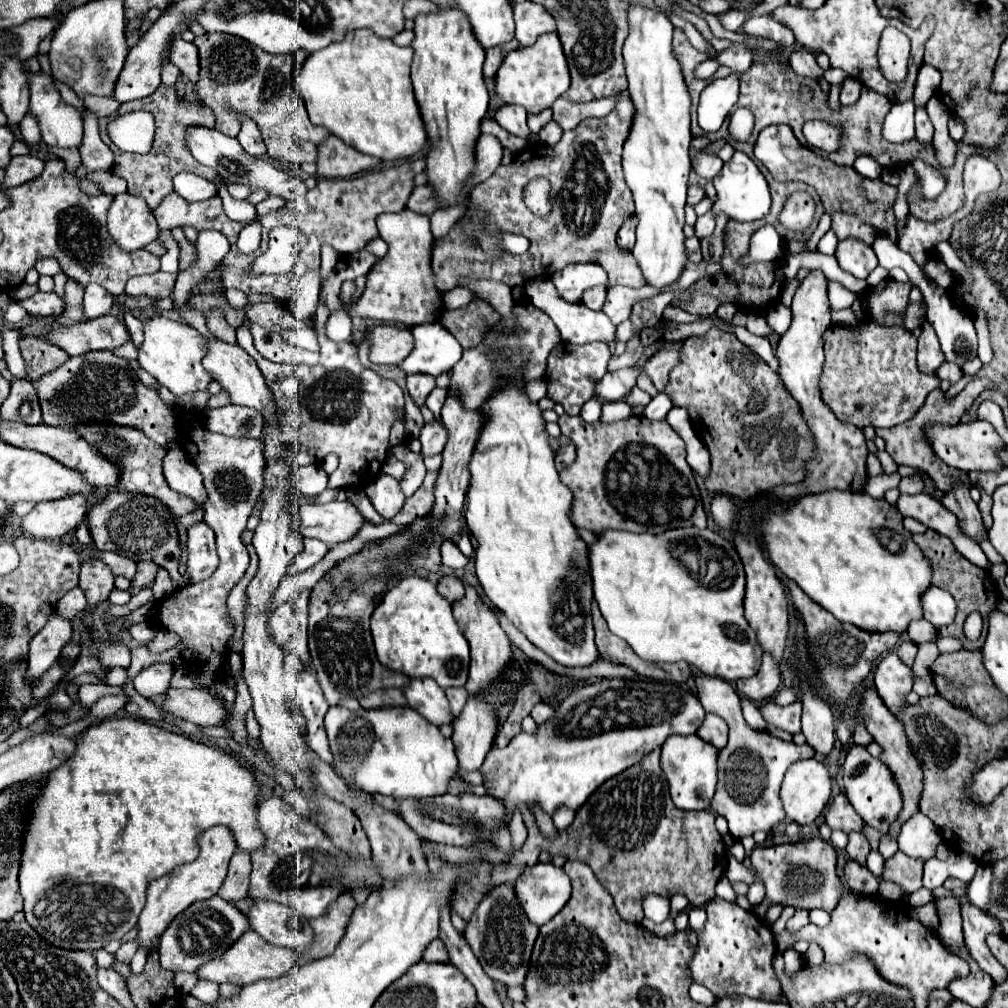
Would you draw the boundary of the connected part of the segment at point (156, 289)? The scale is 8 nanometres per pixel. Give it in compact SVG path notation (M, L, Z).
M157 272L151 276L137 276L127 282L125 294L129 296L171 296L177 274Z

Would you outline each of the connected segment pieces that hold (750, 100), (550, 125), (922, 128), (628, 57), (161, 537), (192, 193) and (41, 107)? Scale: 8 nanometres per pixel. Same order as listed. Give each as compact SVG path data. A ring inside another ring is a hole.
M767 52L767 54L759 54L755 64L743 72L739 76L741 80L741 94L739 94L739 100L735 104L735 108L747 108L753 112L755 116L755 126L753 126L753 134L747 142L741 143L733 140L728 132L728 125L730 122L730 117L725 119L725 124L715 132L715 134L707 134L711 136L711 140L717 140L717 138L727 139L727 142L730 143L736 150L741 150L745 152L755 163L756 158L754 156L753 147L754 143L757 140L759 132L769 126L769 124L789 124L793 134L797 136L797 140L803 142L803 146L809 146L801 128L807 120L825 120L825 94L823 90L819 88L819 82L817 80L807 80L807 78L799 78L787 64L787 58L783 54L773 54L773 52ZM801 86L807 86L811 88L813 92L813 98L809 104L801 104L799 100L799 88Z
M549 120L549 122L541 128L541 132L539 132L541 142L545 142L545 144L549 144L549 146L553 146L561 136L563 136L563 128L561 128L555 120Z
M925 108L915 110L915 128L917 128L917 140L923 146L929 146L933 140L933 124L931 124Z
M631 4L629 36L623 46L625 70L629 78L629 94L635 104L635 120L631 134L623 145L625 182L633 192L637 218L636 242L631 250L645 284L655 290L673 286L687 266L685 256L685 196L691 172L689 160L689 92L681 74L681 66L671 48L673 24L657 10Z
M125 490L107 492L107 496L91 508L87 516L87 526L91 530L97 550L101 552L111 550L135 562L153 560L169 572L175 588L185 586L185 578L177 570L181 558L181 546L179 546L179 532L175 526L175 514L169 512L169 508L165 508L165 504L161 504L157 498L131 494Z
M181 172L173 182L175 182L175 192L179 196L183 196L187 202L207 200L209 196L217 194L215 186L209 180L195 176L195 174L189 174L189 172Z
M29 74L29 88L29 110L39 120L43 142L59 148L79 148L83 140L83 118L79 110L61 100L51 78L45 74Z

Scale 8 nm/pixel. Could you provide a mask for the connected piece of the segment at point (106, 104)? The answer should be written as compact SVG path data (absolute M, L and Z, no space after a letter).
M85 96L83 104L85 104L85 108L95 110L97 116L115 116L117 108L119 108L119 104L107 96L103 96L103 98L101 96Z

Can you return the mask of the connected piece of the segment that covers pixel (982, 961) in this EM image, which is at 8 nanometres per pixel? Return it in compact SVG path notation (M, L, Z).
M969 898L961 902L961 914L963 914L963 936L971 958L981 966L981 970L991 974L997 984L1005 982L1007 976L1005 968L995 960L995 956L985 944L985 938L989 934L1003 934L1001 924L995 918L987 916L981 908L971 904Z

